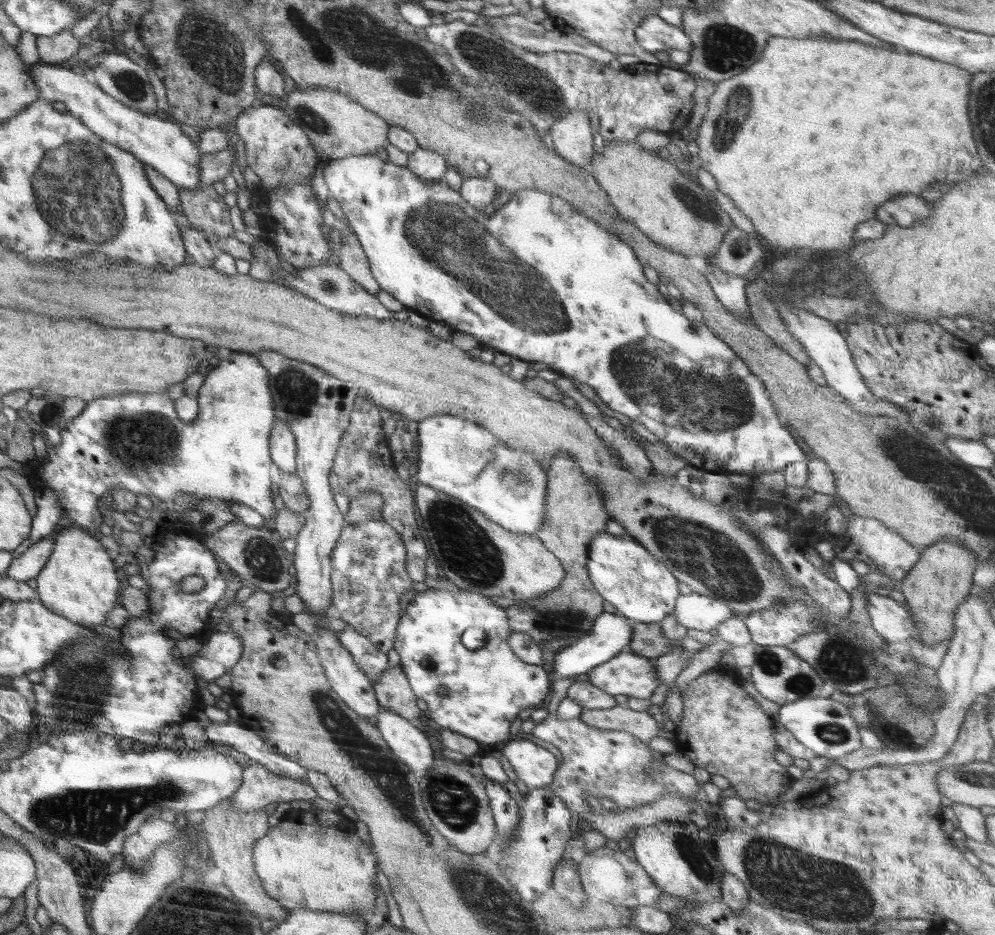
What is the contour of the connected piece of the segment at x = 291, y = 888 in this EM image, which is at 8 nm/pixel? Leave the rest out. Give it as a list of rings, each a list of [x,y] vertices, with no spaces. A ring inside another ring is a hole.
[[[311,806],[306,807],[306,812],[298,810],[298,822],[284,820],[282,824],[277,824],[256,842],[253,862],[265,891],[268,894],[274,894],[272,898],[282,902],[282,906],[290,912],[307,909],[336,912],[336,914],[354,914],[366,919],[372,915],[375,908],[377,895],[374,884],[377,882],[376,864],[378,864],[375,850],[356,835],[354,822],[344,817],[340,809],[336,813]]]

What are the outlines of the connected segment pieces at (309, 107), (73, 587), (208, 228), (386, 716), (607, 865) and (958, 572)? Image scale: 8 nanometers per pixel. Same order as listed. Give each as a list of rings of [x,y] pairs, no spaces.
[[[310,88],[310,89],[298,89],[286,94],[286,104],[282,110],[284,114],[289,116],[289,119],[295,125],[300,126],[304,131],[304,134],[311,140],[314,147],[320,147],[326,155],[332,159],[343,159],[352,155],[361,155],[374,153],[376,154],[379,148],[386,148],[389,143],[388,129],[389,124],[375,112],[363,107],[355,99],[351,99],[349,95],[339,93],[335,89],[328,88]]]
[[[63,523],[63,527],[59,528],[61,531],[57,534],[56,548],[49,560],[46,561],[45,568],[35,578],[40,602],[57,615],[62,615],[79,625],[105,624],[105,618],[116,608],[116,600],[119,600],[118,588],[120,588],[120,584],[118,584],[118,576],[116,576],[116,568],[112,564],[112,558],[106,554],[102,544],[98,540],[94,540],[92,536],[88,536],[87,532],[82,532],[82,528],[65,523]]]
[[[178,187],[182,212],[198,231],[206,236],[220,238],[233,236],[234,230],[228,215],[227,204],[223,204],[212,188],[194,190]]]
[[[382,706],[377,720],[377,728],[388,743],[389,749],[417,775],[437,766],[432,744],[420,726]]]
[[[600,847],[578,858],[579,877],[584,893],[589,899],[596,896],[601,902],[614,905],[619,909],[626,907],[652,906],[662,896],[662,890],[654,886],[650,875],[642,868],[637,859],[631,859],[620,850]]]
[[[942,540],[922,550],[921,557],[916,564],[908,571],[908,574],[901,579],[900,592],[908,603],[911,617],[915,622],[915,634],[920,634],[923,640],[929,640],[931,646],[937,642],[953,636],[957,606],[960,606],[968,596],[970,587],[973,585],[973,572],[979,563],[978,558],[966,550],[964,546]]]

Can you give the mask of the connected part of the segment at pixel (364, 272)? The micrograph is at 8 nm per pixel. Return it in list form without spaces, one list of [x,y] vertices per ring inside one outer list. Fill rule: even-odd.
[[[337,223],[342,234],[342,247],[337,252],[338,265],[364,290],[376,296],[381,288],[373,277],[371,266],[353,229],[344,223]]]

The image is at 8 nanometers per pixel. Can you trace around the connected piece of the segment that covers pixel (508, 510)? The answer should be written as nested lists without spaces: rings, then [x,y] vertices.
[[[448,414],[430,416],[418,422],[418,444],[420,450],[418,450],[419,468],[416,480],[422,485],[454,496],[479,510],[488,520],[512,532],[536,534],[538,529],[544,527],[545,498],[548,489],[548,466],[544,462],[537,460],[533,455],[522,454],[504,446],[486,428]]]

